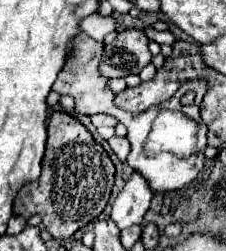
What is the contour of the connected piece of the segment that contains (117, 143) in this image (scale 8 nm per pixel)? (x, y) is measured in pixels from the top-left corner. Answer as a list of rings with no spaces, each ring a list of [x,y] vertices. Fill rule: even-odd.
[[[113,136],[113,138],[109,138],[107,140],[109,142],[109,146],[111,146],[111,150],[117,154],[117,158],[121,160],[121,162],[125,162],[125,158],[127,158],[127,154],[129,154],[129,140],[127,138],[119,138],[119,136]]]

